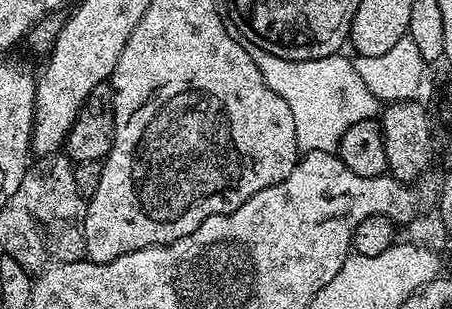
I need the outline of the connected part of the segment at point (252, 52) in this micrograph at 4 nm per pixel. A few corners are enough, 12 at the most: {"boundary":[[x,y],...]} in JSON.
{"boundary":[[240,37],[289,104],[300,151],[338,151],[379,99],[342,53],[302,62]]}

